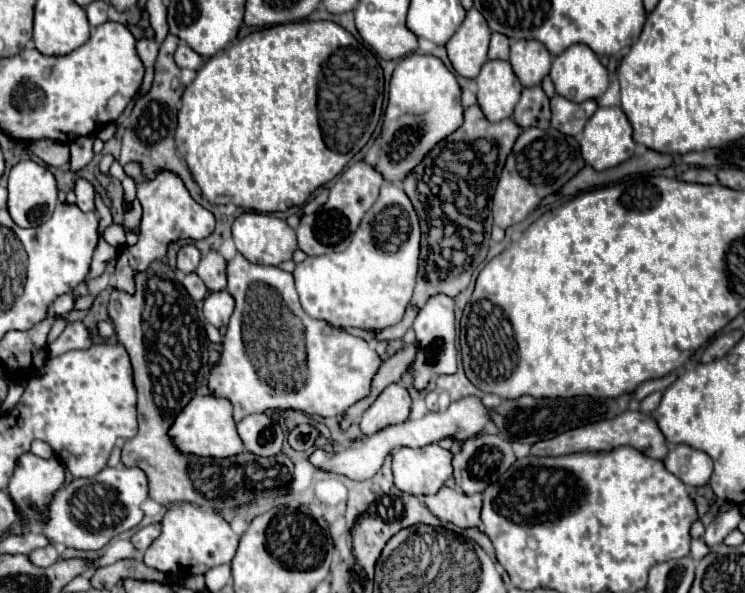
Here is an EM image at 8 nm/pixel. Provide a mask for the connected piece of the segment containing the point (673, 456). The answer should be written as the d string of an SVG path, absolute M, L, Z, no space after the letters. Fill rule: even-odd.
M674 445L674 449L662 459L666 469L690 487L706 485L712 475L712 459L708 453L690 445Z

